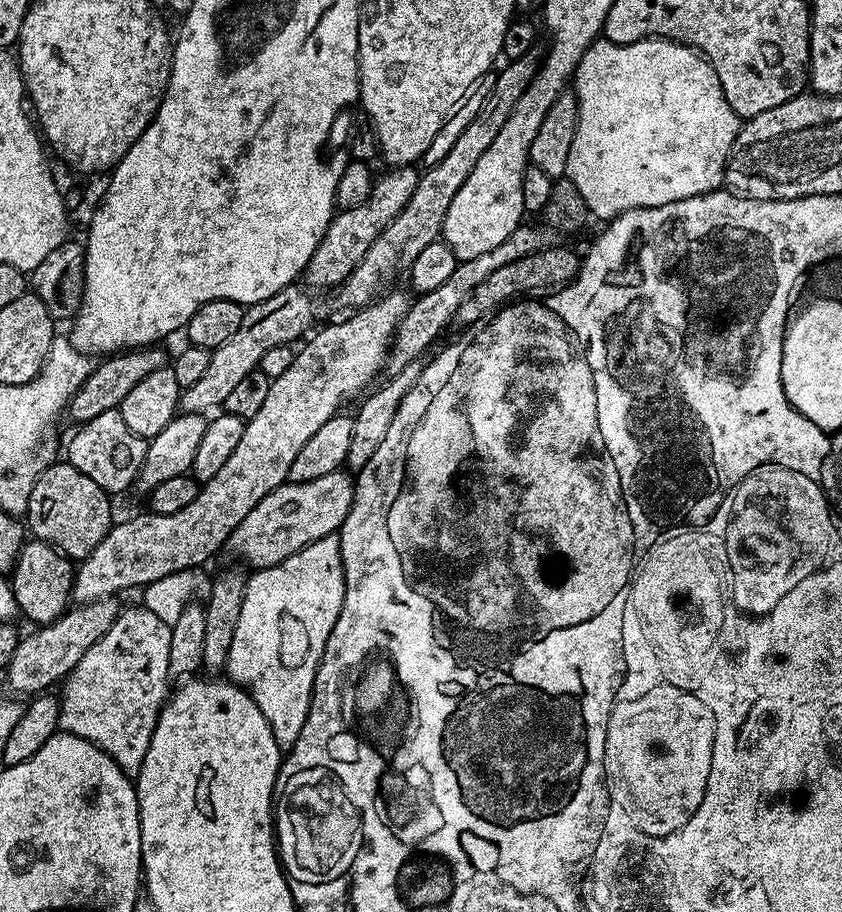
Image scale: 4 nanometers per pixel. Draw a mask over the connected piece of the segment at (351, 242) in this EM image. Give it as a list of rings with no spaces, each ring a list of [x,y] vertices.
[[[410,164],[392,166],[387,169],[385,176],[377,175],[372,185],[372,193],[357,208],[346,208],[337,211],[332,217],[330,226],[314,254],[310,258],[306,269],[306,277],[312,284],[320,288],[332,288],[343,284],[344,280],[366,258],[366,250],[374,246],[378,234],[386,230],[386,226],[410,202],[414,190],[420,184],[421,173]]]

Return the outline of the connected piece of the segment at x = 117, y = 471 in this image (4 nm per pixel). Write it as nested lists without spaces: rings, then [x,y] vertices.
[[[119,410],[98,414],[98,418],[83,421],[77,428],[80,429],[68,444],[67,463],[73,464],[77,472],[90,478],[90,482],[98,482],[103,492],[109,494],[124,492],[131,484],[137,483],[148,445],[145,437],[135,436],[130,426],[126,426]]]

